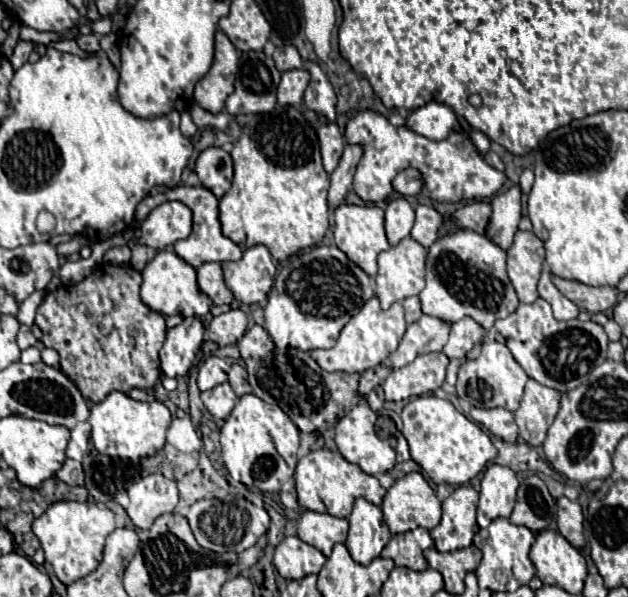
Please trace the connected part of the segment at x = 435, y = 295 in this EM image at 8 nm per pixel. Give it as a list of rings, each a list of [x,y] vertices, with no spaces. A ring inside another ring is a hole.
[[[458,230],[438,238],[428,248],[426,258],[426,288],[420,292],[422,312],[454,324],[464,316],[472,316],[486,330],[498,318],[512,314],[518,308],[518,296],[506,274],[506,252],[492,244],[488,236],[472,230]]]

